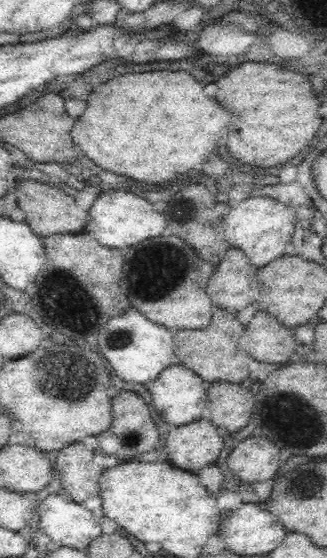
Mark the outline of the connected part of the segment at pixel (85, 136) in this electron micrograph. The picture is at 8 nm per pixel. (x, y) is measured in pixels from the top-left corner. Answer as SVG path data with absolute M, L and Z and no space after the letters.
M185 71L127 73L93 89L85 113L74 123L70 134L74 144L105 171L127 175L143 183L163 183L211 157L219 145L219 137L227 135L227 127L233 119L229 111L221 109L223 107L215 99L205 97L203 85Z

